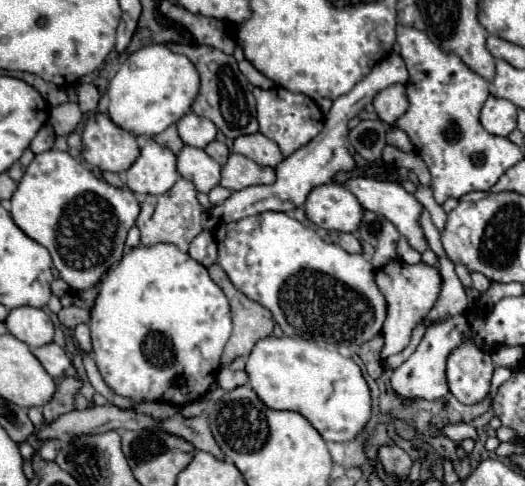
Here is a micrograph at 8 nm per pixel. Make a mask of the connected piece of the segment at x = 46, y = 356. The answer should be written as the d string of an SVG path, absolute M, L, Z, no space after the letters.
M46 344L40 348L32 348L32 354L40 360L40 364L44 366L44 370L52 376L52 378L60 378L68 368L70 368L70 358L66 356L64 348L60 348L58 344Z

